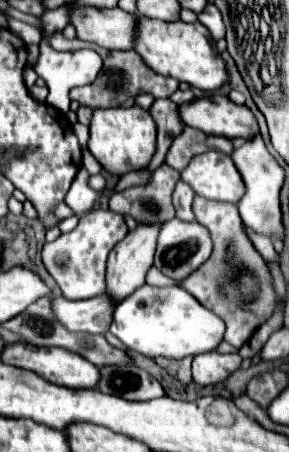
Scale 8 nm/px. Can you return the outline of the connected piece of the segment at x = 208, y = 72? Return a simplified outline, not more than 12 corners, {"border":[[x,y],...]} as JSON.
{"border":[[139,18],[135,52],[205,92],[229,84],[199,22]]}

